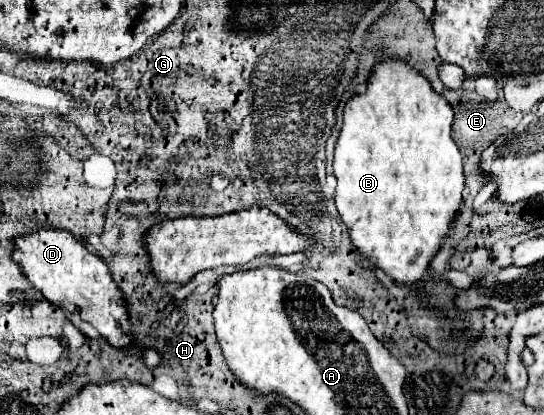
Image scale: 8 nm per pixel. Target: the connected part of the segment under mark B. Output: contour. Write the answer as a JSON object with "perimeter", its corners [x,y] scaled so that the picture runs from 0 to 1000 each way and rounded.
{"perimeter":[[[713,137],[684,161],[673,190],[673,219],[640,239],[632,296],[614,349],[610,402],[621,431],[618,504],[643,557],[654,605],[684,643],[754,692],[787,663],[809,571],[824,557],[849,494],[853,412],[849,373],[827,325],[831,287],[835,267],[827,248],[794,214],[790,195],[768,166],[735,137]]]}

